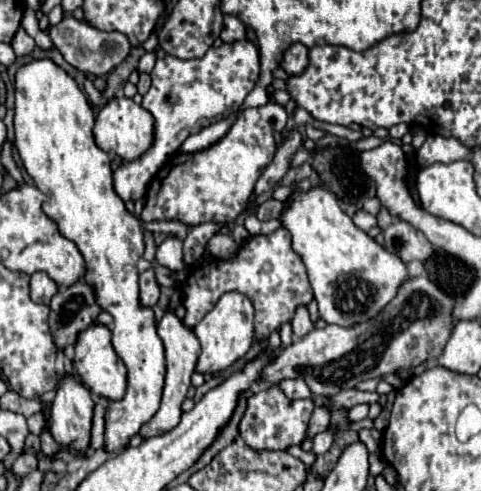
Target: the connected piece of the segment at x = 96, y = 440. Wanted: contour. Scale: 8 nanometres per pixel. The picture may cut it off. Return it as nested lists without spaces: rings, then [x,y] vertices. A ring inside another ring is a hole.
[[[97,406],[95,418],[93,418],[93,430],[91,430],[91,448],[99,450],[105,442],[105,424],[103,424],[103,410]]]

